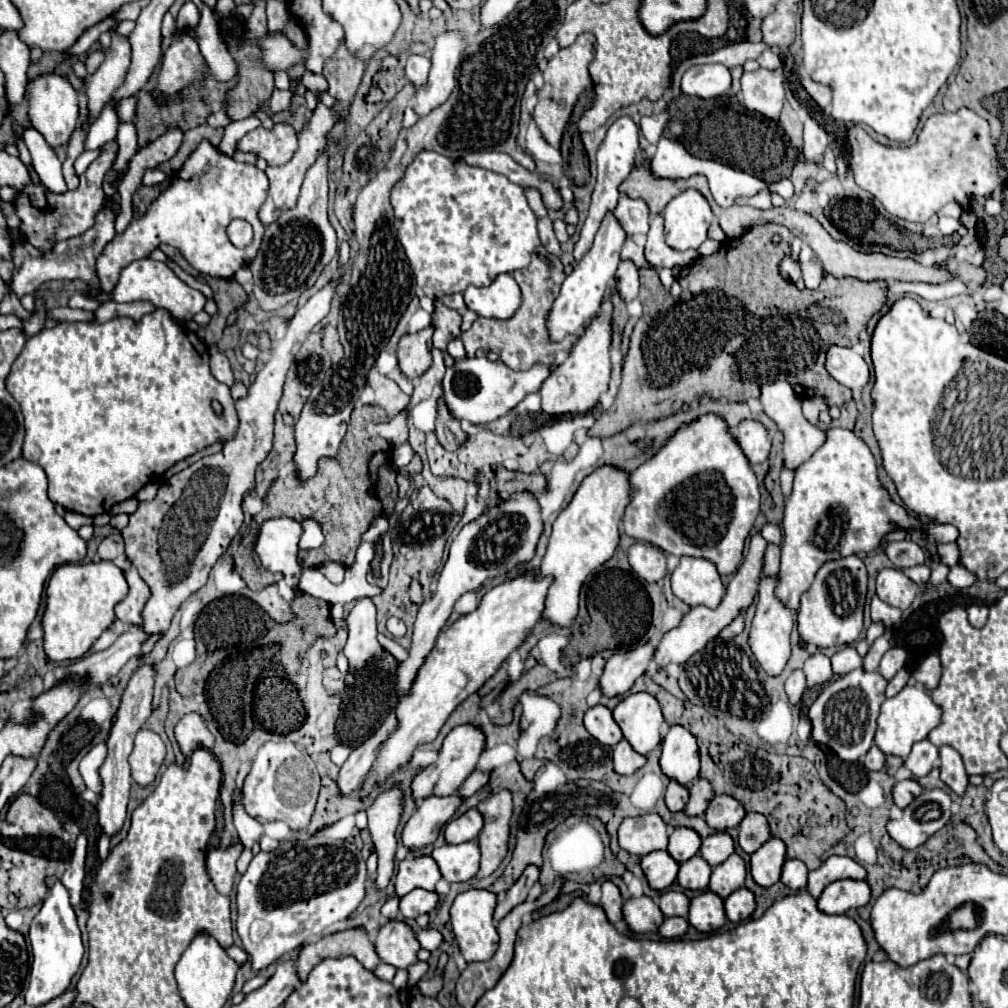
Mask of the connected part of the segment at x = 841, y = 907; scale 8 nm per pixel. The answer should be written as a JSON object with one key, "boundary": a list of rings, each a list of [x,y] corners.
{"boundary":[[[843,879],[831,883],[817,899],[819,911],[829,915],[833,913],[847,913],[849,909],[857,909],[867,905],[871,899],[871,887],[865,879]]]}

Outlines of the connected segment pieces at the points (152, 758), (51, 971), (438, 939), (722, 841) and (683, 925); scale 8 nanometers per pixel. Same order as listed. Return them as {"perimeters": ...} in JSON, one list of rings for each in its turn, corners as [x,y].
{"perimeters":[[[[141,729],[141,733],[137,733],[137,741],[141,741],[141,757],[135,757],[131,775],[139,785],[149,785],[165,759],[165,743],[149,729]]],[[[53,875],[45,877],[45,887],[49,891],[49,897],[43,901],[43,907],[35,915],[29,929],[29,943],[33,949],[33,967],[31,967],[29,989],[25,993],[25,1003],[31,1007],[45,1005],[51,999],[63,995],[69,989],[73,975],[79,971],[81,959],[85,953],[81,931],[77,925],[77,915],[71,905],[69,889],[61,883],[59,877],[53,877]]],[[[433,927],[419,929],[417,939],[419,939],[421,947],[425,947],[425,949],[429,949],[429,951],[435,951],[435,949],[439,949],[439,947],[443,945],[443,935],[441,935],[437,929],[433,929]]],[[[713,833],[707,839],[703,839],[699,853],[711,867],[715,867],[723,863],[733,851],[735,851],[735,841],[729,833]]],[[[667,917],[663,921],[663,925],[659,927],[659,933],[665,939],[675,939],[675,937],[683,937],[689,931],[689,921],[685,917]]]]}

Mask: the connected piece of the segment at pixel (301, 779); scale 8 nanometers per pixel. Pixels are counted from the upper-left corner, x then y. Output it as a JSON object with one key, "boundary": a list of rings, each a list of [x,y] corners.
{"boundary":[[[265,743],[253,761],[249,775],[243,781],[243,801],[247,813],[255,819],[265,821],[285,821],[293,831],[303,831],[309,825],[317,793],[319,793],[319,773],[313,775],[315,763],[293,743]]]}

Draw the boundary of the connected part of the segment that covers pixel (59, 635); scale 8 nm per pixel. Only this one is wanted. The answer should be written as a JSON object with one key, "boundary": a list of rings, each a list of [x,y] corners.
{"boundary":[[[111,561],[61,565],[51,575],[47,589],[47,605],[41,619],[43,647],[49,659],[65,661],[83,657],[95,639],[113,623],[113,607],[127,595],[127,581],[123,571]]]}

